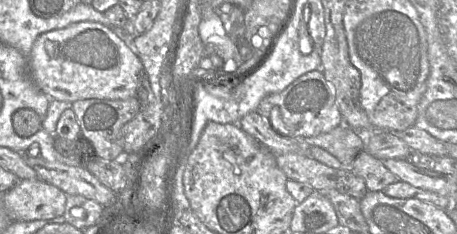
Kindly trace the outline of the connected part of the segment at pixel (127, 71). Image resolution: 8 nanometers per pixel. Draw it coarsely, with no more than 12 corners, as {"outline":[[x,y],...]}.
{"outline":[[109,27],[38,36],[28,64],[50,99],[134,97],[139,56]]}

